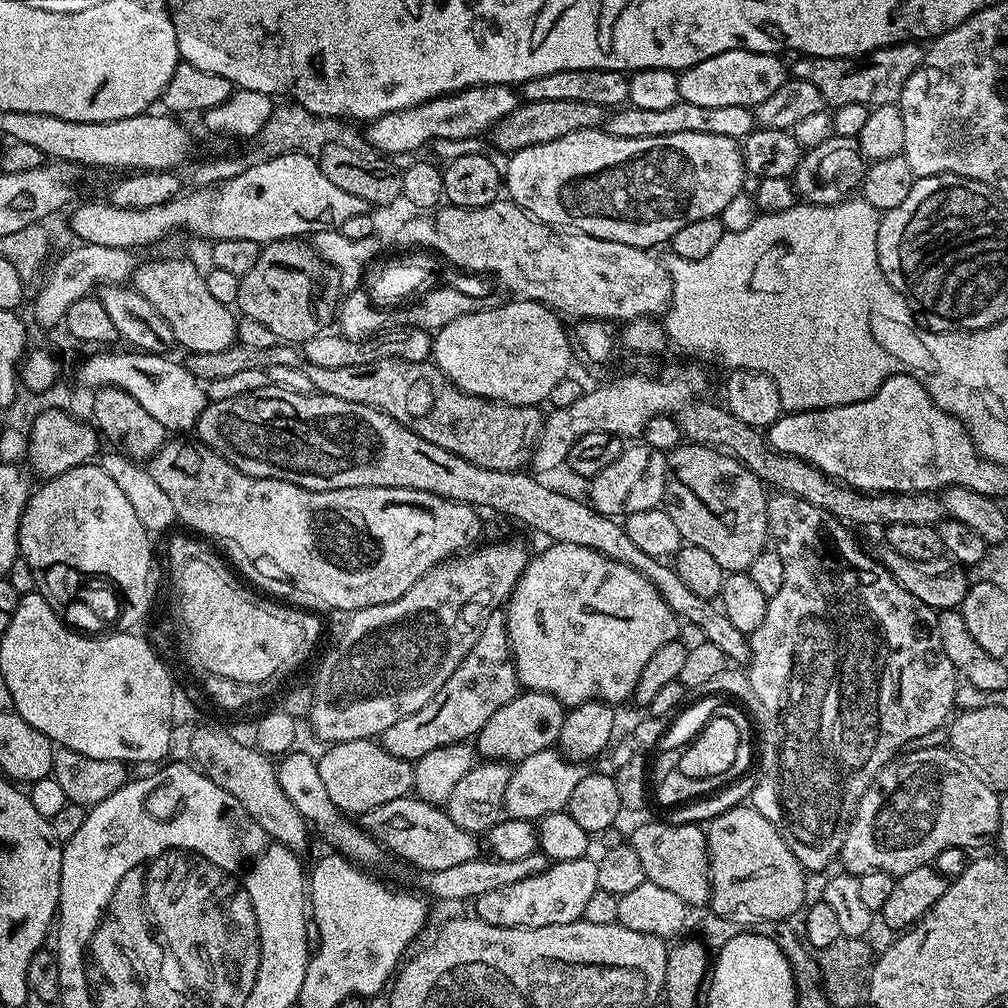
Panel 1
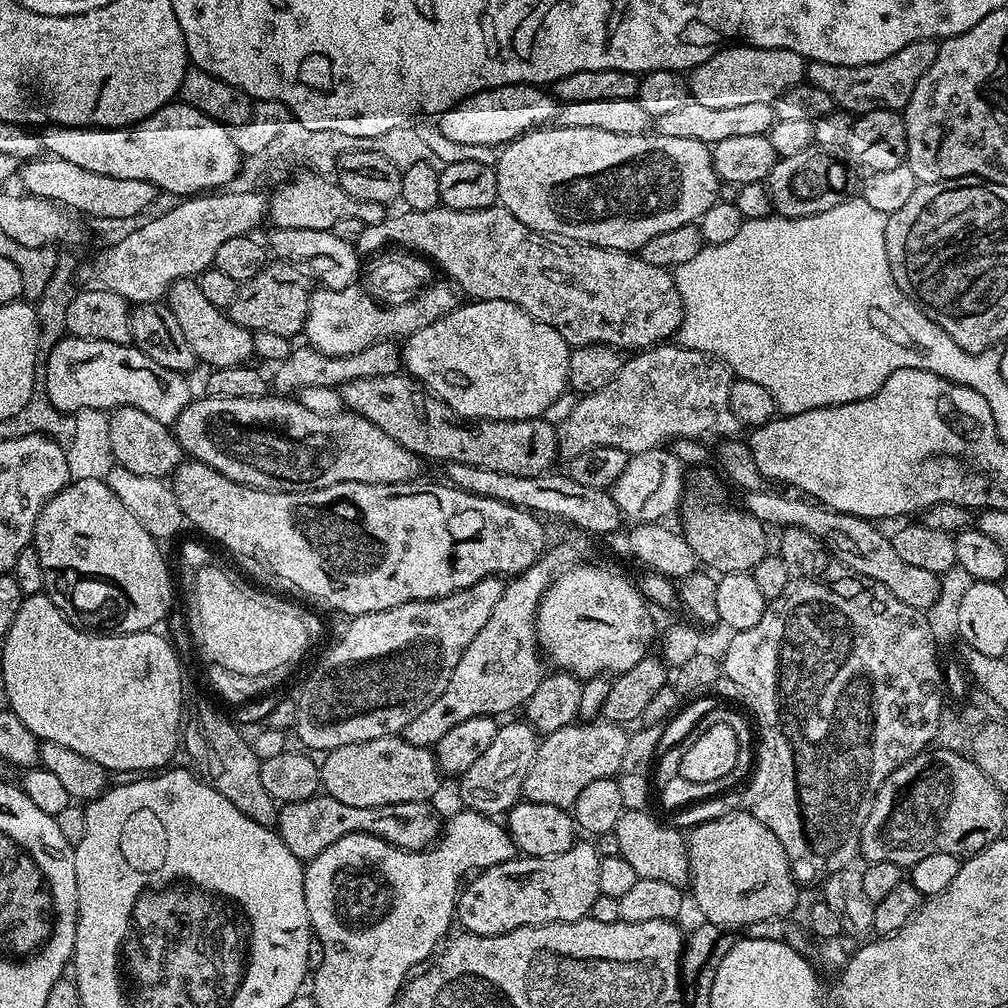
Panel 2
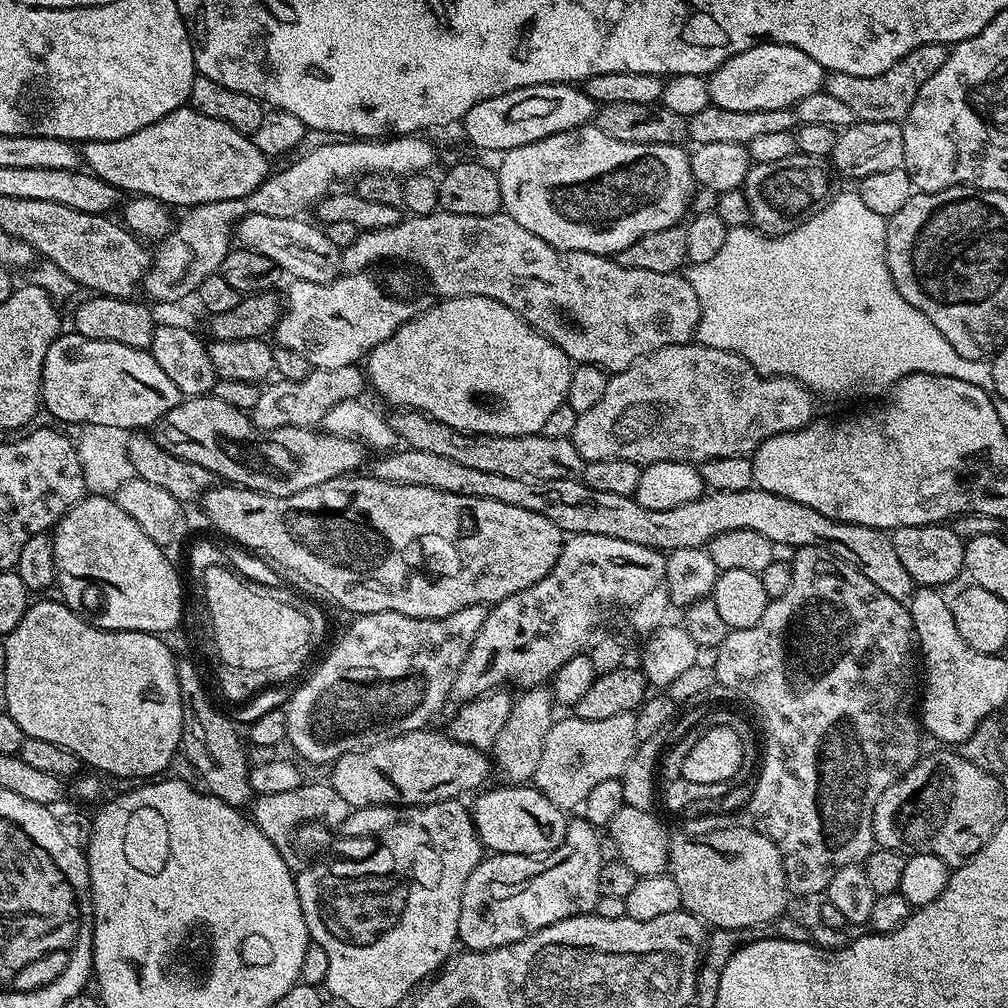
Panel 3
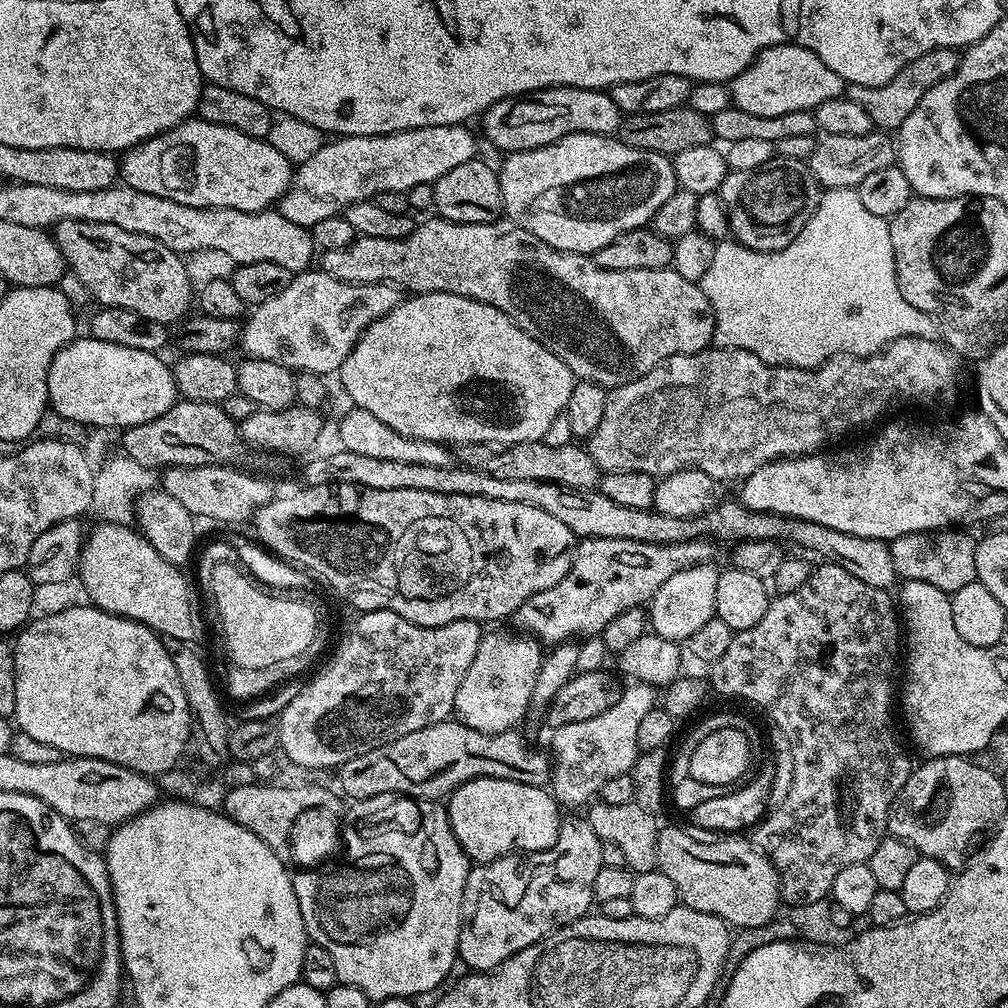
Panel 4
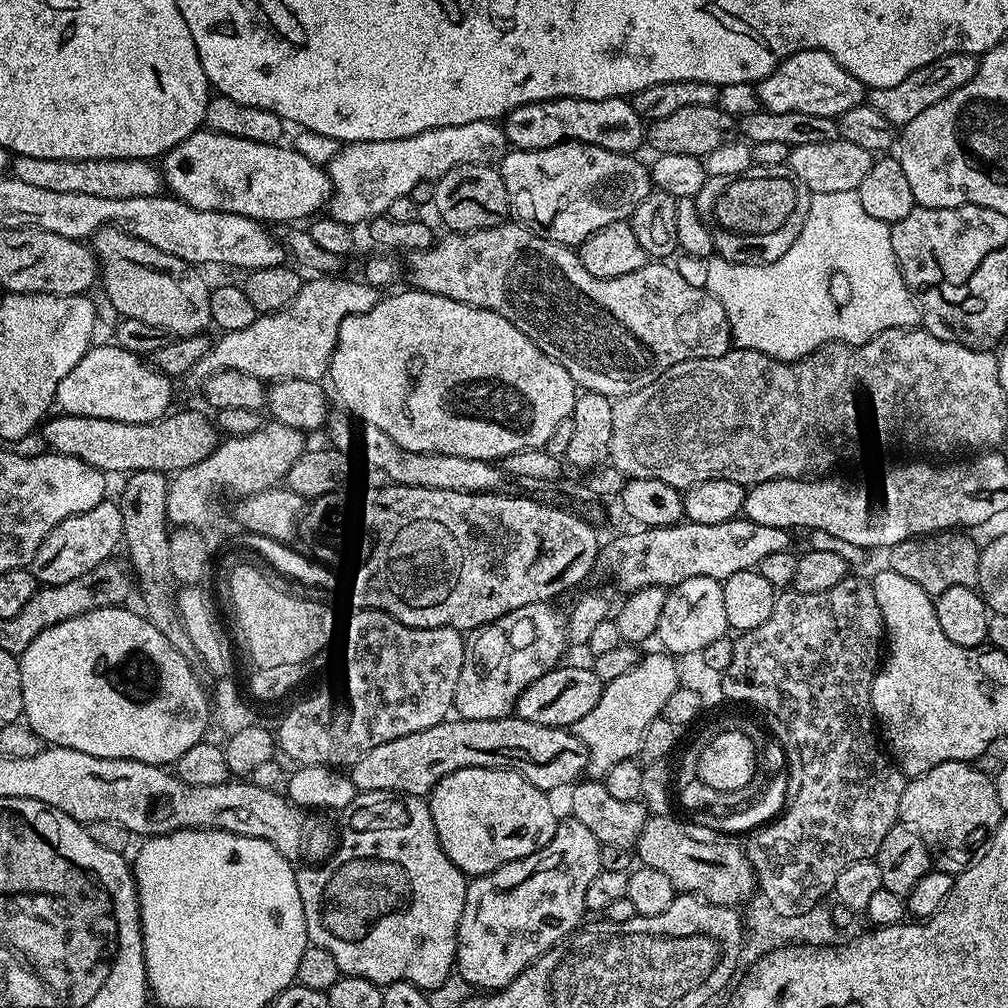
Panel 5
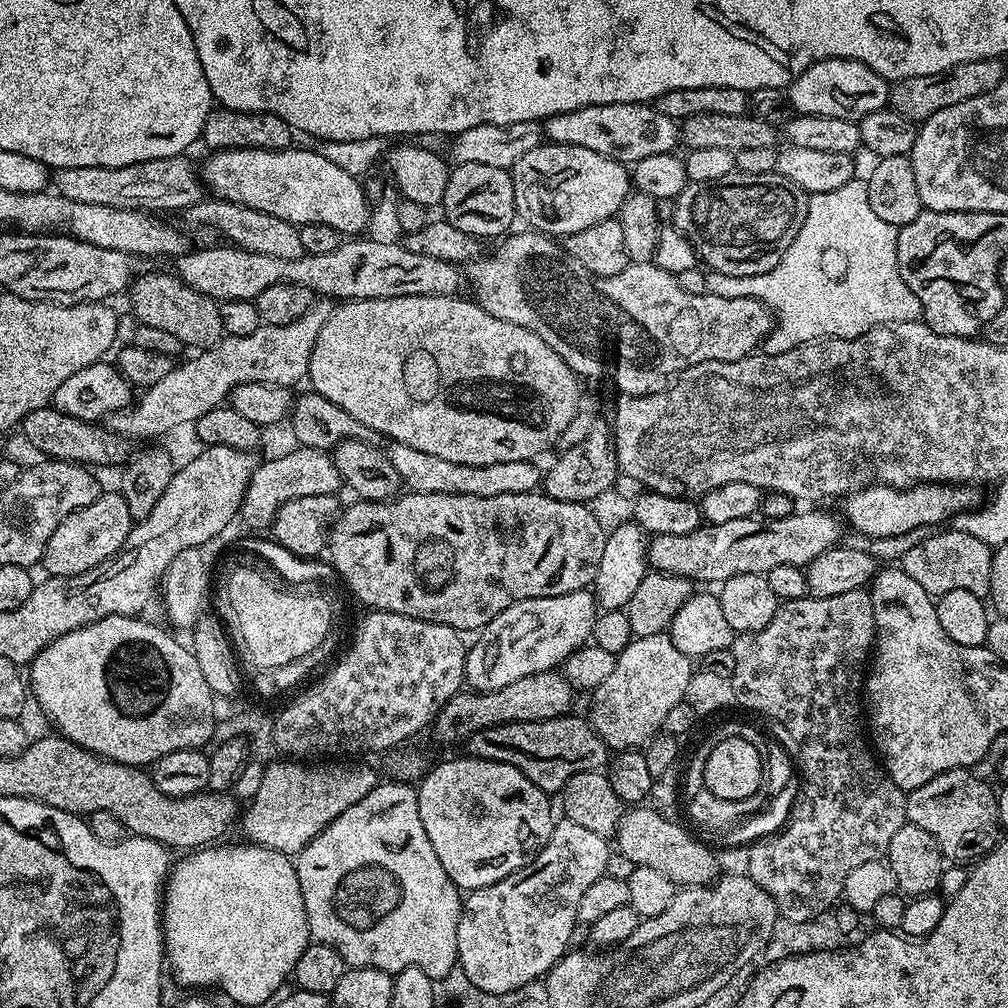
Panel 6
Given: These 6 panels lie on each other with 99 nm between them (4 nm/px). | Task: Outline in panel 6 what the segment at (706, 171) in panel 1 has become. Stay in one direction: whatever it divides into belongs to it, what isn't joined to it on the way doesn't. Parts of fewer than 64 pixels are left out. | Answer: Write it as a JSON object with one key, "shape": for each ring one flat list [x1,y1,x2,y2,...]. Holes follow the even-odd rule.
{"shape":[[541,142,537,148,530,150,530,154,522,154,510,171,517,217,521,221,525,220,529,229,553,238,578,234,578,230,586,230,586,226,594,226,594,222,613,219,619,213,624,199,633,191,630,172,625,165,609,156,594,154,594,150,586,150,582,146]]}

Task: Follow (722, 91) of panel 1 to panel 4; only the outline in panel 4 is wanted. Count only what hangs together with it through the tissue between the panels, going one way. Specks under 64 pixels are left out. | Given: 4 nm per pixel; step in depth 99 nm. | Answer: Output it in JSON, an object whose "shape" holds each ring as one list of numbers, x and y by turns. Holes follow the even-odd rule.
{"shape":[[779,44,762,50,746,70,730,81,732,104,746,114,774,118,778,114,794,114,794,110,813,111,830,98,845,95,846,82,818,54,806,50,801,44]]}

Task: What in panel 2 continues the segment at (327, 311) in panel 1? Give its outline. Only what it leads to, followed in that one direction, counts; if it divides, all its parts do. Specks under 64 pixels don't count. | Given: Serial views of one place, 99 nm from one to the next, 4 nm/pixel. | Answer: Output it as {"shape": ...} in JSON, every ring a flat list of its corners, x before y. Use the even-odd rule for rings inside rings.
{"shape":[[270,262,254,278,243,281,238,290,238,298,230,302,227,313,240,328,247,328,253,333,269,331,273,334,296,338,303,333,304,318,308,314,310,295,309,277,293,264]]}

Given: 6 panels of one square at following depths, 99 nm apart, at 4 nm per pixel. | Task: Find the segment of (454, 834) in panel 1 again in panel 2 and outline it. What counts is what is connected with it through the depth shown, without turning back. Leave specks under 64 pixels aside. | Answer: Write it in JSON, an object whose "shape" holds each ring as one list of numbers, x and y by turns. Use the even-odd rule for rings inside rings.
{"shape":[[317,794,309,800,287,802,277,811,274,823,275,831,279,832,282,842,290,846,290,854,294,854,302,862,313,860,326,846,338,842,346,834,375,834,386,842,411,852,422,848,430,848,439,841,442,835,441,817,436,817,431,803,402,802,377,808,362,806,346,806,346,802,338,802,338,798,327,794]]}

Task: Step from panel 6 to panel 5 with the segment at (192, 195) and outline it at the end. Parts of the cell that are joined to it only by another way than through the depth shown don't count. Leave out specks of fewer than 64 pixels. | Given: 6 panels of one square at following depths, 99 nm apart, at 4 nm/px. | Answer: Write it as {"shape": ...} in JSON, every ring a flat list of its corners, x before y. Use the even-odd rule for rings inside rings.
{"shape":[[16,156,10,172,15,179,54,190,54,194,90,194,93,198,146,198,162,192,162,172,152,160,94,158,93,160,63,160,62,158,30,158]]}

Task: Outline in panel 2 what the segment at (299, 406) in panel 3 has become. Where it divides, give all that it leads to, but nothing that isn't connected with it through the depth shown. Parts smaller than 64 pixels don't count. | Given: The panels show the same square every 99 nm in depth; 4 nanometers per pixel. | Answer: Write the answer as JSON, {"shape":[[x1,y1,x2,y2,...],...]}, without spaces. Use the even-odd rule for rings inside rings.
{"shape":[[380,340,374,346,358,350,358,354,349,356,327,356,311,346,303,347,293,347,289,356,275,365,276,377,274,375,271,377,270,384,277,393,292,394,306,387,339,389,340,385,358,378,393,375,402,364,401,349,391,340]]}

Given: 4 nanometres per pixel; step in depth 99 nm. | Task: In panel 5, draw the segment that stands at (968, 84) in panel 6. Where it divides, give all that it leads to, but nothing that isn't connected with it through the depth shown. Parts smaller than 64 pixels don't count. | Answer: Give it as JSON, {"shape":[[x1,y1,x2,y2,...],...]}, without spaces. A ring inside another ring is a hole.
{"shape":[[952,52,948,56,938,58,926,66,914,70,914,74,902,78,902,82,898,82,898,86,871,89,867,93,866,100,893,126,903,126,914,122,914,118,918,118,918,114,922,114,922,110,930,110,930,106,934,106,934,102,942,102,942,98,954,94,954,90,966,86,966,82,970,82,974,78,977,65,978,60,973,53]]}

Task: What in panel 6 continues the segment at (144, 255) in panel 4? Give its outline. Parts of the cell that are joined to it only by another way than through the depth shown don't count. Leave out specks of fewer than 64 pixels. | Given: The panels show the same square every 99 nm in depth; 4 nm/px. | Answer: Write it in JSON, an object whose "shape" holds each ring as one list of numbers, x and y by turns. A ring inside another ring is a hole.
{"shape":[[148,272,145,276,137,275,133,279,130,285,131,315,141,325,174,334,174,337,189,349,213,348,224,336,220,304,206,294,186,286,186,282,182,282,179,276,168,272]]}

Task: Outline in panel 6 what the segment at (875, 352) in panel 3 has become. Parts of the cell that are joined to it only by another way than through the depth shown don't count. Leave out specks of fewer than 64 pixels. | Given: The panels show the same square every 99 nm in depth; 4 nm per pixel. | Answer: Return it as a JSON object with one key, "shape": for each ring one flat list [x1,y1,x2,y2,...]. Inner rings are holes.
{"shape":[[853,178,846,186,838,186,833,192,814,192,809,195,806,222,798,230,798,238,790,242,790,250,769,272,753,276,731,276,721,272,707,273,707,291,722,298,754,298,769,308,774,317,774,327,762,348,769,356,794,350,799,344,813,340,835,338,849,340,865,336,870,329,907,320,920,320,922,309,918,298,906,286,898,270,896,257,897,225,882,222,874,210,870,210,870,194,863,179]]}

